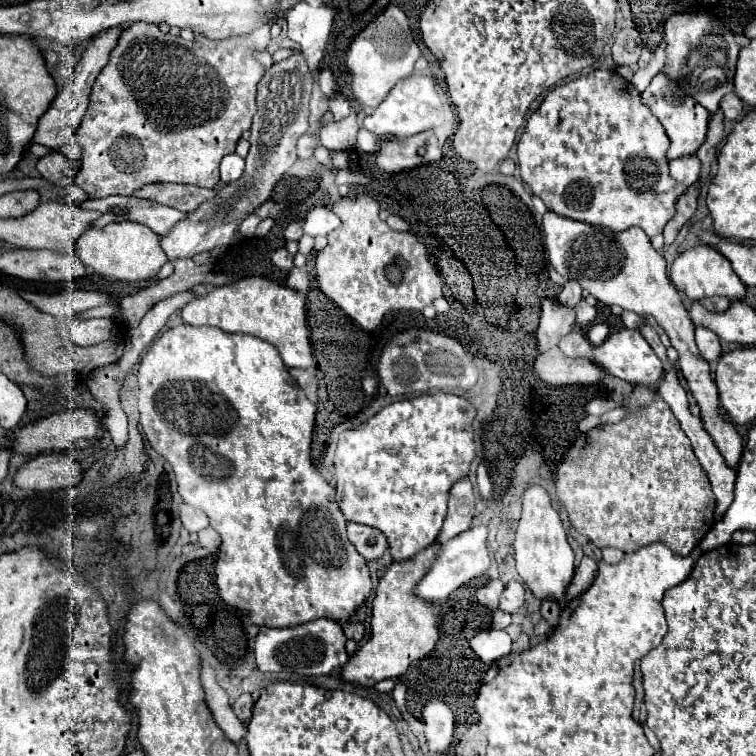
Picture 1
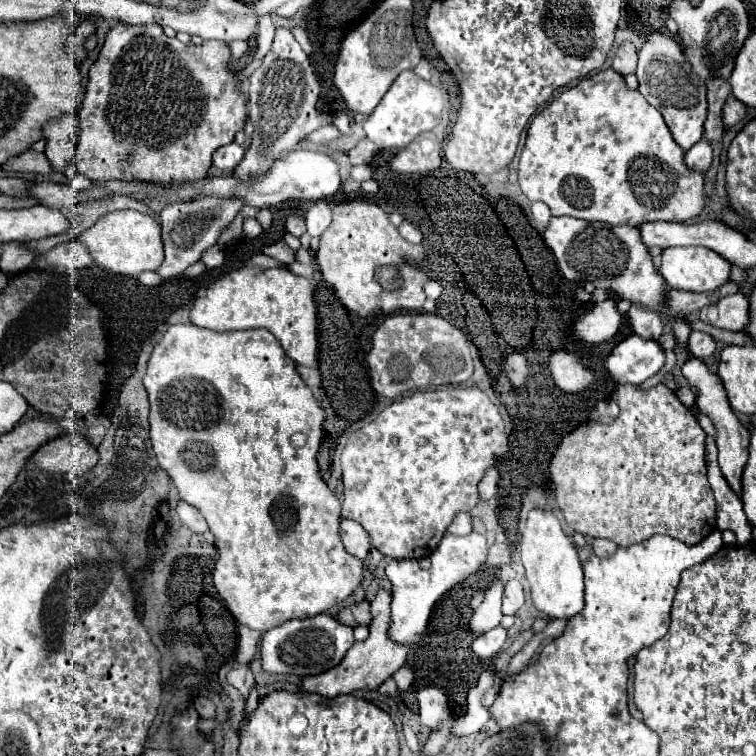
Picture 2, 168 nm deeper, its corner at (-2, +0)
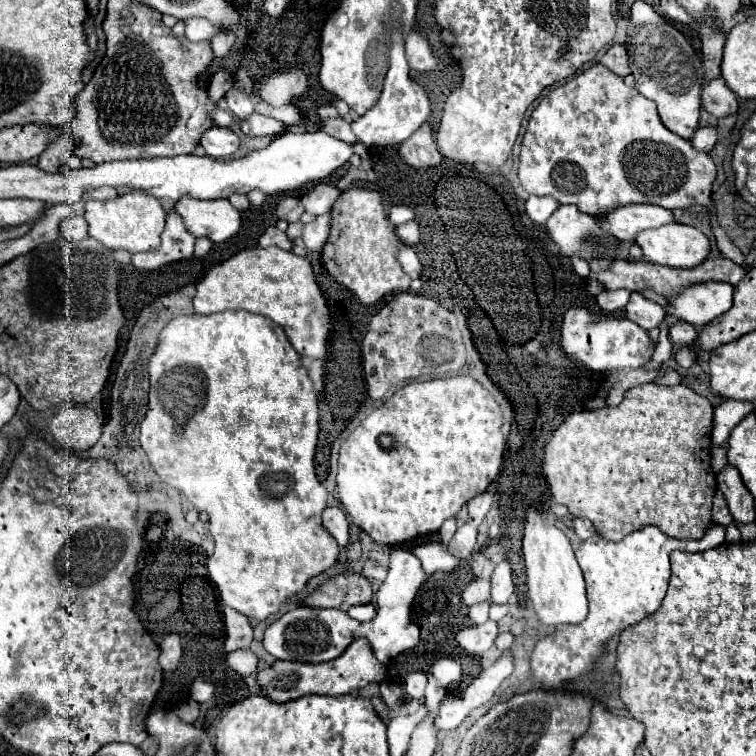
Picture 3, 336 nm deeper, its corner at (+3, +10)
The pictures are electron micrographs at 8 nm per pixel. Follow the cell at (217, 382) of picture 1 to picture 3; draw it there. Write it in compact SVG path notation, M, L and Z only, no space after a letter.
M221 311L215 315L195 313L195 315L183 315L183 317L171 319L169 325L159 335L157 351L153 353L149 361L149 375L151 375L149 409L141 423L139 441L145 451L145 457L149 457L153 471L157 473L161 483L165 483L165 487L151 487L151 491L145 493L145 497L143 493L139 493L138 500L141 503L139 509L148 509L148 505L159 505L161 513L185 513L182 510L182 498L185 495L199 511L209 513L209 519L211 519L209 531L214 537L215 549L206 564L208 578L217 588L225 605L237 609L249 619L263 621L271 617L273 613L277 613L279 607L285 601L289 601L291 595L301 593L307 585L307 579L333 567L337 563L337 553L339 553L337 541L321 525L321 513L327 505L327 491L319 483L315 475L315 467L313 467L313 457L315 457L315 447L319 437L319 403L317 403L317 393L313 389L313 383L309 381L307 369L301 369L301 357L297 355L297 351L293 349L293 345L289 343L289 339L285 337L285 333L275 321L271 321L265 315L257 315L249 311Z

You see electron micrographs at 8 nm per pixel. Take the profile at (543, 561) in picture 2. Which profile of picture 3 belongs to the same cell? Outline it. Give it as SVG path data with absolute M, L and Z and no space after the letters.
M529 509L525 521L525 537L523 537L523 555L527 567L527 595L533 601L537 617L549 625L577 625L587 617L587 597L585 597L585 581L583 573L573 555L571 543L567 535L549 523L543 513L537 509Z

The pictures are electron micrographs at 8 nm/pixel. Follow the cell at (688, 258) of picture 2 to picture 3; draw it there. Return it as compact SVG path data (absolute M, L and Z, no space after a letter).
M677 221L637 233L635 243L643 249L647 261L667 267L689 269L709 255L709 239L693 225Z

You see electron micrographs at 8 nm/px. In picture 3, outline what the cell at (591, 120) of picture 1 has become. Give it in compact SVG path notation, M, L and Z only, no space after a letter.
M601 63L591 65L575 79L555 87L541 99L529 119L519 161L519 179L531 195L551 195L559 203L577 205L577 209L587 215L603 215L627 203L653 203L665 209L703 205L710 214L713 235L721 255L747 269L743 253L737 245L733 245L717 221L717 210L711 201L711 185L715 181L713 159L707 153L693 149L689 139L671 133L659 121L655 101L645 99L635 87L627 87L621 77Z

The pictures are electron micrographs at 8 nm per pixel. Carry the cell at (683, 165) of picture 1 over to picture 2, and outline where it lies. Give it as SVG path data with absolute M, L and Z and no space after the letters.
M700 139L690 151L686 151L684 163L692 171L706 173L710 169L710 163L712 163L712 147L710 147L710 143L706 139Z

